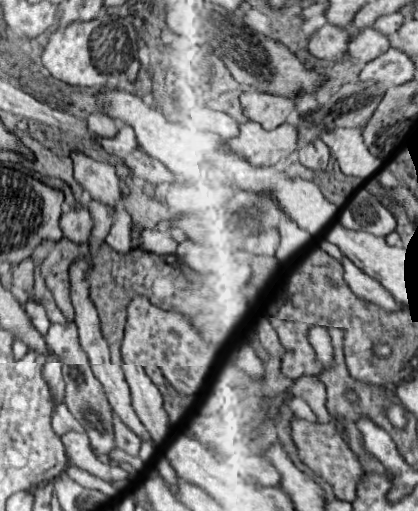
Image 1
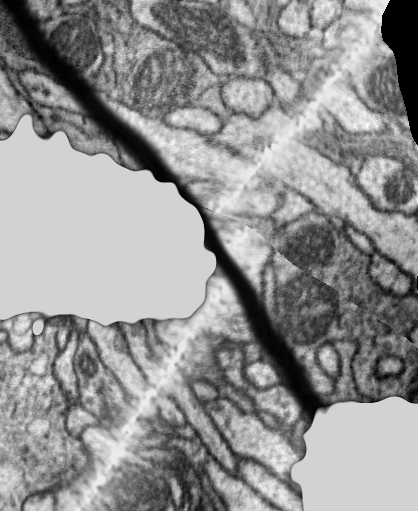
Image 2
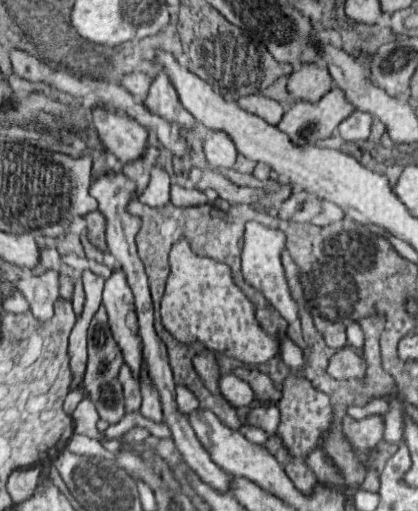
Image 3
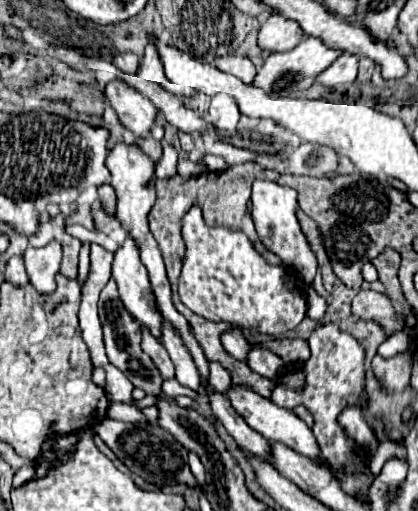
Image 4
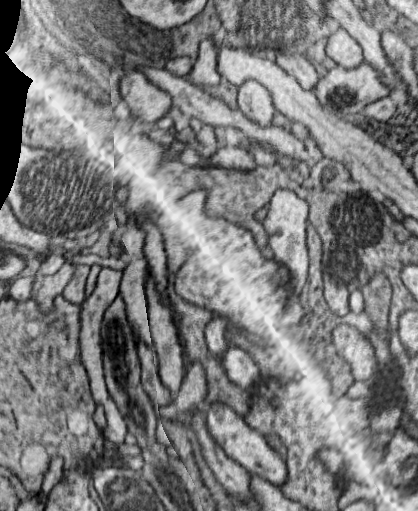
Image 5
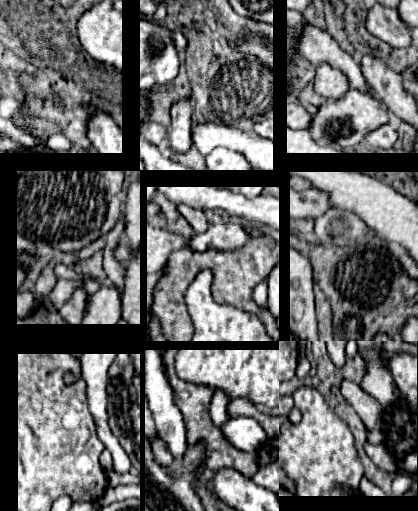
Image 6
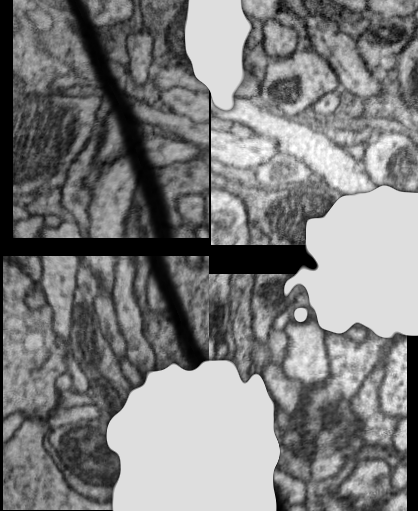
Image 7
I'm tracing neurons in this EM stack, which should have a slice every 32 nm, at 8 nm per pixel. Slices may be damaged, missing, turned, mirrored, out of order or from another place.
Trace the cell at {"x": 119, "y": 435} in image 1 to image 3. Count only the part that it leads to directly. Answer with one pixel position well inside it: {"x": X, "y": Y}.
{"x": 133, "y": 397}

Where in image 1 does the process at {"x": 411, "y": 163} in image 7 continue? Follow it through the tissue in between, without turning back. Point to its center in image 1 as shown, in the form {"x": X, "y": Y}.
{"x": 356, "y": 209}

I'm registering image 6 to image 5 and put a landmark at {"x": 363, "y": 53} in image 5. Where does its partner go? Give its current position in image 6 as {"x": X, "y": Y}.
{"x": 347, "y": 83}

